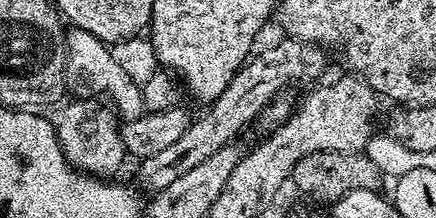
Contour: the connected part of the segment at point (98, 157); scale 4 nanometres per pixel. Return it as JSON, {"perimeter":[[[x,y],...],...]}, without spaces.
{"perimeter":[[[72,99],[64,107],[65,109],[54,117],[54,124],[56,138],[69,165],[82,173],[101,179],[116,175],[112,173],[119,171],[120,164],[126,161],[126,154],[120,134],[122,121],[115,108],[100,99]]]}

